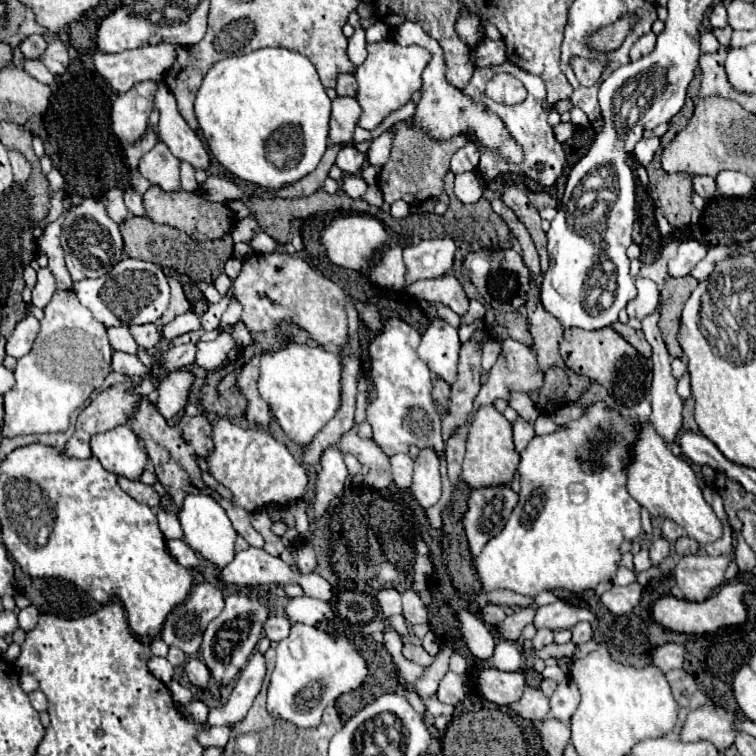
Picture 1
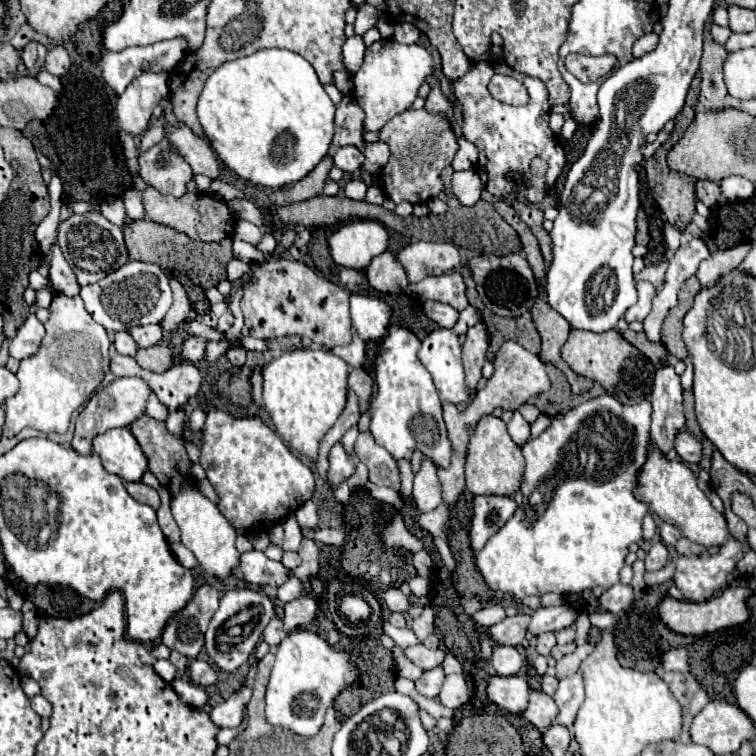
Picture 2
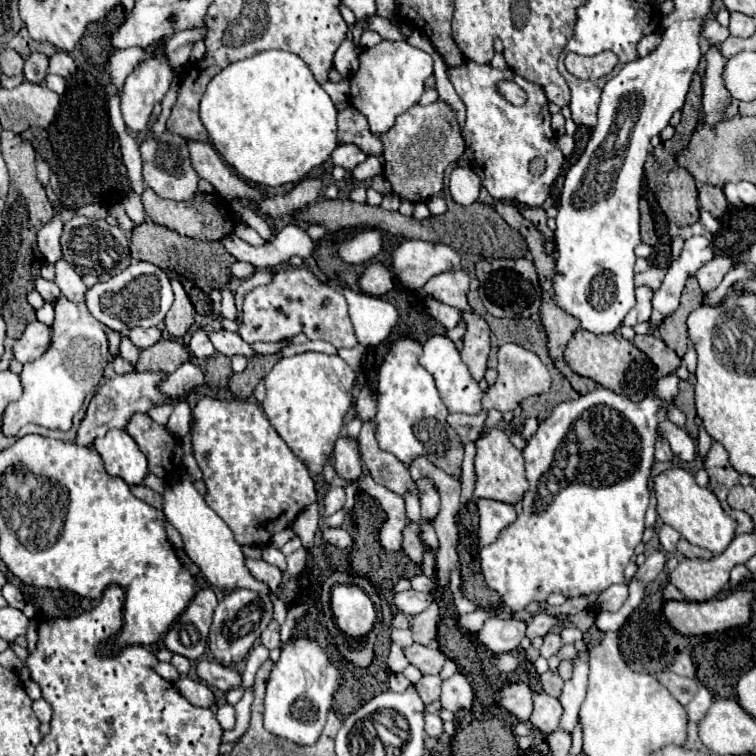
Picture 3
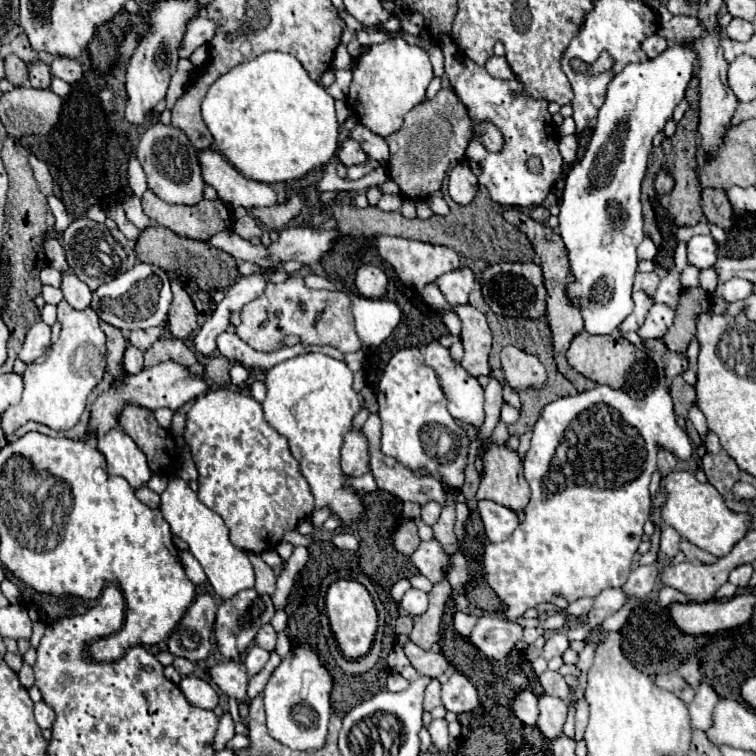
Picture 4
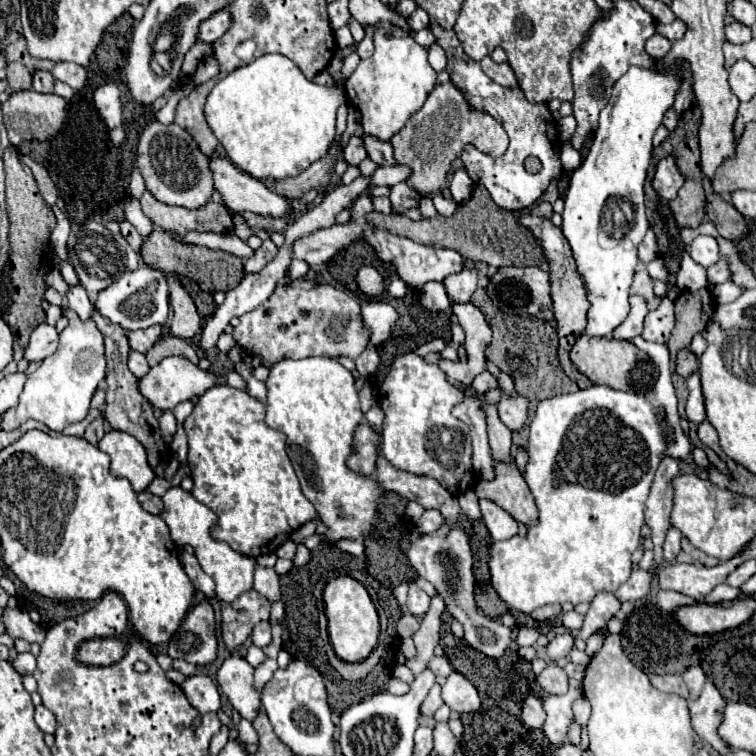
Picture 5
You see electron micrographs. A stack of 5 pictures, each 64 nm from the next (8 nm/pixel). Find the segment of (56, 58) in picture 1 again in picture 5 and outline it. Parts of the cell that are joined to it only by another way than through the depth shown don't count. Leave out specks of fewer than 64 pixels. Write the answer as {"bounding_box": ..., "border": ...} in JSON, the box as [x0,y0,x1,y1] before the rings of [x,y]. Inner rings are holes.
{"bounding_box":[52,62,88,90],"border":[[[58,62],[52,70],[52,76],[68,86],[72,86],[74,90],[80,90],[84,88],[86,84],[86,78],[88,78],[88,72],[78,66],[78,64],[72,64],[72,62]]]}

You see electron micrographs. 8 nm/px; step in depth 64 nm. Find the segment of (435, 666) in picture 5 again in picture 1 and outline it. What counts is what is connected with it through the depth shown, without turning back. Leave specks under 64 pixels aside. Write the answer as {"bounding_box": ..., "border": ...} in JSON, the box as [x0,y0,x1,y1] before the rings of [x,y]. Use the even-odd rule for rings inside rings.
{"bounding_box":[404,644,434,666],"border":[[[404,644],[404,656],[408,658],[408,660],[412,660],[412,662],[416,662],[416,664],[420,664],[420,666],[430,666],[432,662],[434,662],[434,656],[430,656],[422,646],[414,646],[414,644]]]}

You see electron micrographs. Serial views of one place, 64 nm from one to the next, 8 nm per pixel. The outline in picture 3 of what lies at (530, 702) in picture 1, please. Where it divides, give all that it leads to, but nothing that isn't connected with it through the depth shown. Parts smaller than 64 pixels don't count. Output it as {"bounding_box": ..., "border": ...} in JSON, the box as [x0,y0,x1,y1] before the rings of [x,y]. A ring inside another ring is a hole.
{"bounding_box":[530,692,562,734],"border":[[[546,692],[534,694],[534,712],[530,716],[530,722],[542,732],[542,734],[552,734],[558,730],[562,716],[562,704],[558,698],[548,696]]]}

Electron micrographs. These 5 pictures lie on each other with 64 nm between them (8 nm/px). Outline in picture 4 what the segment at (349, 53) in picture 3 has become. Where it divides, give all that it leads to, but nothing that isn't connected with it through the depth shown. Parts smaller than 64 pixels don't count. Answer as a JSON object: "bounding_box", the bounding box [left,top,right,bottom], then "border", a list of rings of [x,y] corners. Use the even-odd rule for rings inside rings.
{"bounding_box":[332,46,354,70],"border":[[[346,46],[344,48],[336,48],[332,68],[340,70],[340,68],[352,68],[352,66],[354,66],[354,62],[352,62],[352,56],[346,52]]]}

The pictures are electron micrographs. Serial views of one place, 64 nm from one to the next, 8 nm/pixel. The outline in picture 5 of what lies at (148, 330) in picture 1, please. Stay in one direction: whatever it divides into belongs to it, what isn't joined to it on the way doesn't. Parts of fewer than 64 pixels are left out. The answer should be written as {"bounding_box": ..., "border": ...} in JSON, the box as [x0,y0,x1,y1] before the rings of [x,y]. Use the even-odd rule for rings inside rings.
{"bounding_box":[127,325,162,354],"border":[[[154,325],[147,329],[128,332],[127,339],[128,342],[130,342],[130,348],[132,348],[132,350],[136,350],[136,352],[140,352],[140,354],[146,354],[161,335],[162,326]]]}

